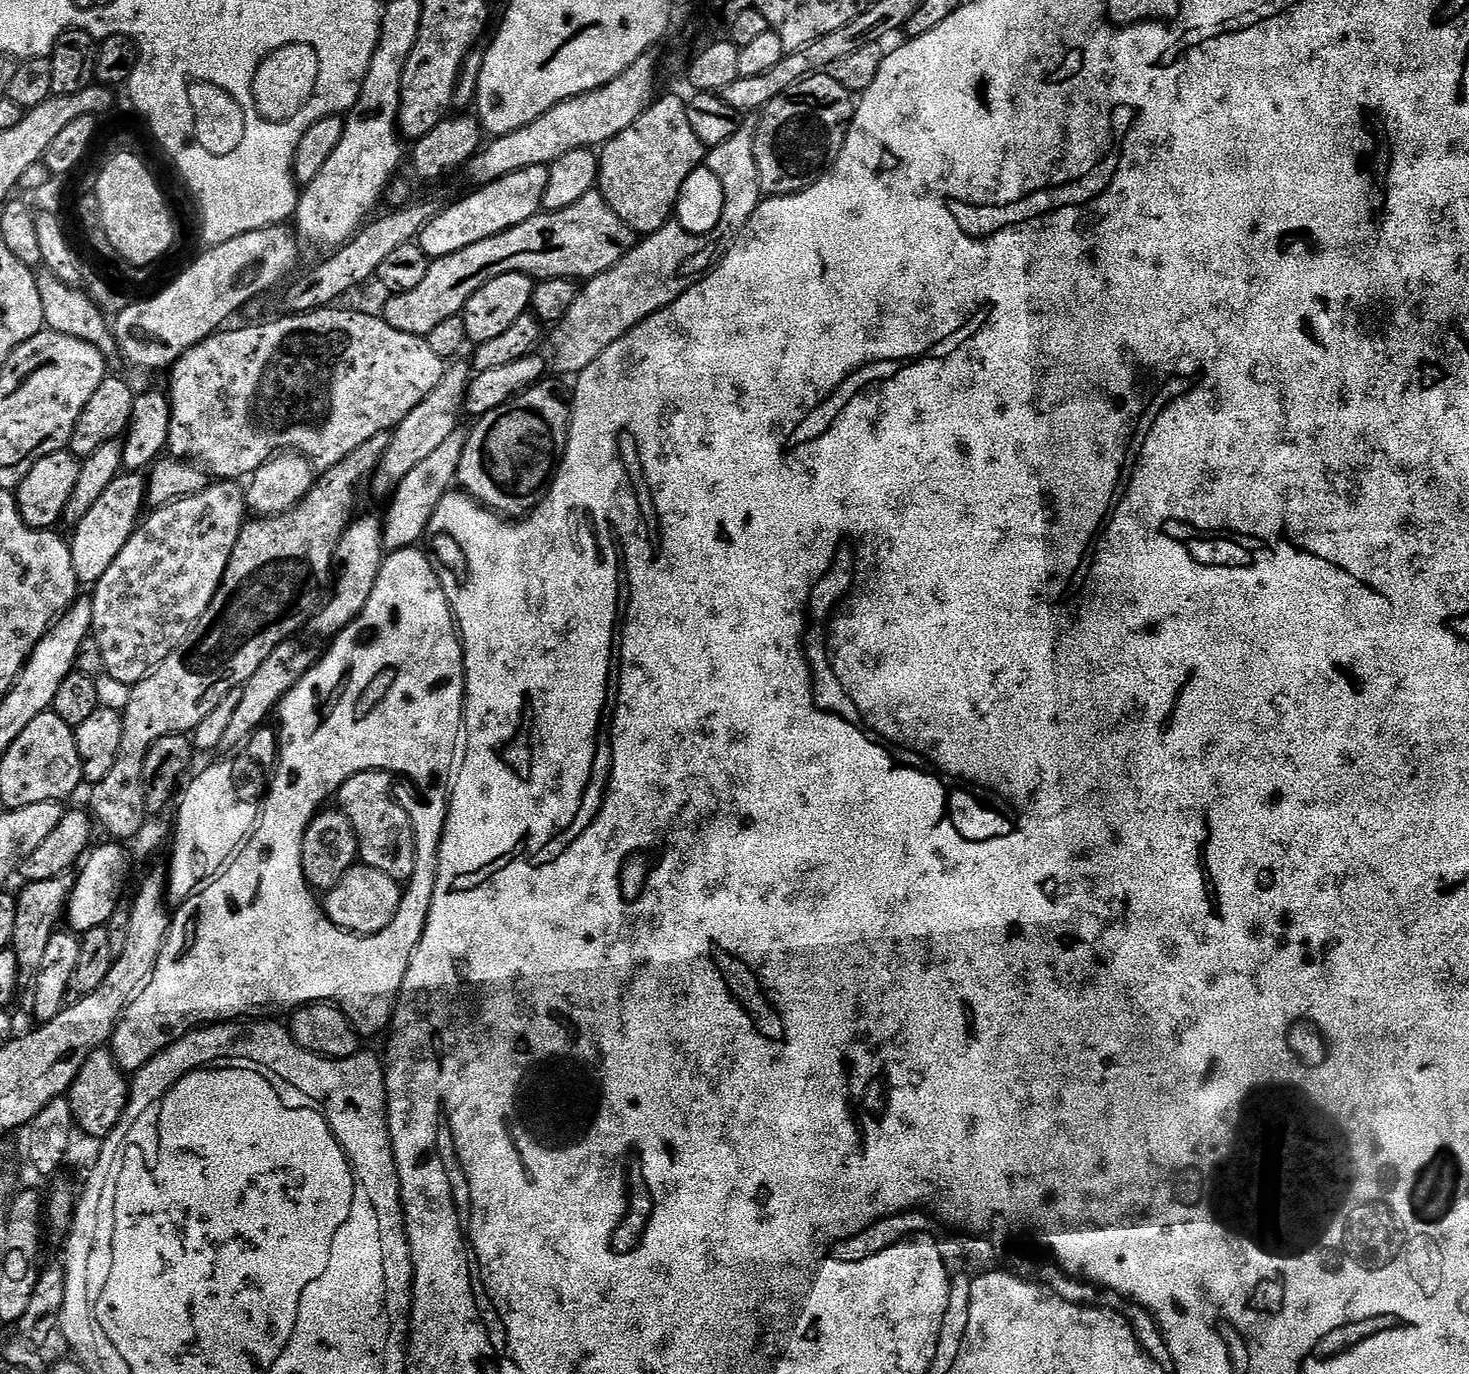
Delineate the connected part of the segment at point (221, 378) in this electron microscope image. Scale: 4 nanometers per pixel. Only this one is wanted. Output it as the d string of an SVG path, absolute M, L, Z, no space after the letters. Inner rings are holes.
M344 306L319 308L316 312L284 314L281 315L281 320L272 320L269 324L252 324L249 328L229 327L227 330L213 332L203 342L186 350L186 354L182 354L182 358L172 365L170 369L172 377L168 380L168 388L166 387L168 402L172 405L167 451L177 460L199 466L209 477L216 480L239 481L241 478L251 477L253 472L259 470L273 456L287 451L307 456L317 473L338 468L347 461L344 460L347 456L348 459L355 457L362 442L370 442L374 434L391 433L395 430L404 421L406 414L410 414L410 410L414 410L414 406L418 406L418 402L422 402L422 398L426 398L426 394L430 394L430 390L434 390L434 386L442 382L446 361L438 358L434 350L430 350L425 337L394 330L394 326L387 324L383 315L371 316L368 312L347 312L340 307Z

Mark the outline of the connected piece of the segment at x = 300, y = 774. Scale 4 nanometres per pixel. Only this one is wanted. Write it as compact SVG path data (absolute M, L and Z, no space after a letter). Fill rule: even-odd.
M419 547L403 548L402 550L398 550L397 552L390 552L385 555L384 564L380 568L380 573L378 574L378 582L374 582L374 591L370 593L370 602L366 602L366 606L362 610L362 614L358 614L358 618L355 620L355 622L353 622L353 624L351 624L350 626L346 626L340 631L340 633L338 633L334 637L331 643L329 643L332 645L329 646L328 653L326 653L325 656L323 653L323 655L321 655L319 659L317 659L315 666L313 666L313 668L310 669L310 671L306 673L305 676L303 676L302 679L298 681L298 683L296 683L296 685L294 685L294 687L289 690L288 693L286 693L286 695L284 695L283 700L281 700L278 709L278 717L280 716L280 728L278 727L278 770L273 771L271 773L270 794L265 795L262 800L262 818L256 821L254 827L254 834L248 836L246 840L246 849L248 848L248 852L241 851L239 854L234 855L227 867L225 867L223 871L221 871L219 876L215 877L214 882L209 883L207 885L207 888L209 887L208 892L204 892L205 890L197 891L196 895L191 896L191 898L189 898L189 900L187 900L187 902L185 902L183 906L177 907L175 909L174 915L171 917L170 923L168 925L168 936L166 937L166 939L164 939L164 945L162 946L162 950L160 951L159 964L156 964L154 966L151 979L148 981L147 984L144 985L143 988L140 989L139 992L136 993L135 996L133 996L132 1003L128 1005L128 1008L127 1010L125 1010L124 1015L116 1021L116 1029L112 1031L110 1047L112 1049L113 1058L116 1060L117 1064L119 1064L120 1067L124 1069L125 1073L135 1074L139 1072L140 1069L145 1068L147 1064L149 1064L149 1062L151 1062L151 1060L153 1060L153 1058L157 1056L160 1052L165 1052L167 1048L169 1048L170 1045L174 1043L174 1041L181 1040L183 1036L187 1036L189 1032L201 1026L211 1026L217 1022L244 1022L247 1021L249 1018L280 1018L276 1016L282 1015L283 1012L285 1012L285 1014L291 1013L293 1010L305 1004L336 1005L336 1007L342 1009L342 1011L346 1014L346 1018L349 1020L349 1022L351 1022L353 1028L356 1029L357 1033L359 1033L359 1035L364 1038L367 1038L367 1036L376 1036L379 1034L380 1031L383 1030L383 1028L385 1031L385 1029L387 1029L389 1025L391 1025L392 1015L396 1013L396 999L400 997L400 991L402 990L402 986L404 985L404 979L406 978L406 970L410 966L414 950L416 949L416 947L419 946L422 934L426 930L426 922L428 921L428 915L430 914L430 906L434 902L434 886L436 885L436 873L435 871L433 871L433 869L435 869L437 856L440 851L440 840L444 836L444 824L448 820L448 798L450 795L450 772L448 776L448 764L454 763L455 760L457 763L458 748L456 752L456 732L458 736L458 733L461 731L464 722L464 646L458 635L456 622L452 615L452 607L448 605L448 599L446 598L446 594L444 593L444 587L442 586L442 582L438 578L438 574L436 573L436 565L431 559L429 559L427 555L425 555L425 553L424 557L423 554L420 553L420 551L421 549ZM374 770L377 770L378 772L388 772L391 774L395 774L397 777L399 777L399 775L405 776L405 778L408 779L409 782L412 783L418 791L420 791L420 796L424 800L420 800L417 802L416 810L414 809L414 815L412 816L412 826L415 832L416 841L416 872L408 881L406 881L406 887L403 889L403 896L401 898L401 905L398 906L398 912L394 915L394 920L390 922L390 924L386 926L386 928L380 933L378 933L376 936L357 936L352 932L341 931L340 929L336 928L335 925L333 925L331 921L328 920L327 914L323 910L321 901L318 898L316 901L316 897L318 897L317 893L309 887L306 878L303 876L303 836L307 832L308 824L311 823L311 821L315 819L317 813L321 811L322 805L320 805L320 803L322 803L323 800L327 798L327 796L330 796L330 798L335 797L339 789L343 786L343 783L346 782L346 780L352 775L356 775L359 772Z

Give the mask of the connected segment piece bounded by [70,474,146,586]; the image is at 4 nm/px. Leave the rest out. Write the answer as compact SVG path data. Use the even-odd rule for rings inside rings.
M121 474L114 478L114 482L110 482L110 486L106 486L98 502L90 506L86 518L79 520L71 529L70 547L74 558L74 574L81 585L96 585L102 574L110 570L114 558L122 554L122 546L126 546L126 542L130 542L135 534L145 508L146 480L143 475Z

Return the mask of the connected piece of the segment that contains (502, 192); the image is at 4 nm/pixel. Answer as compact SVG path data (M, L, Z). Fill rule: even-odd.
M548 165L526 166L526 170L518 170L514 174L506 174L494 182L477 187L476 192L461 198L457 204L445 207L420 231L418 243L421 250L430 258L458 254L458 250L466 250L466 246L474 246L474 242L482 242L482 238L494 238L494 234L502 234L541 211L542 194L546 194L548 181Z

